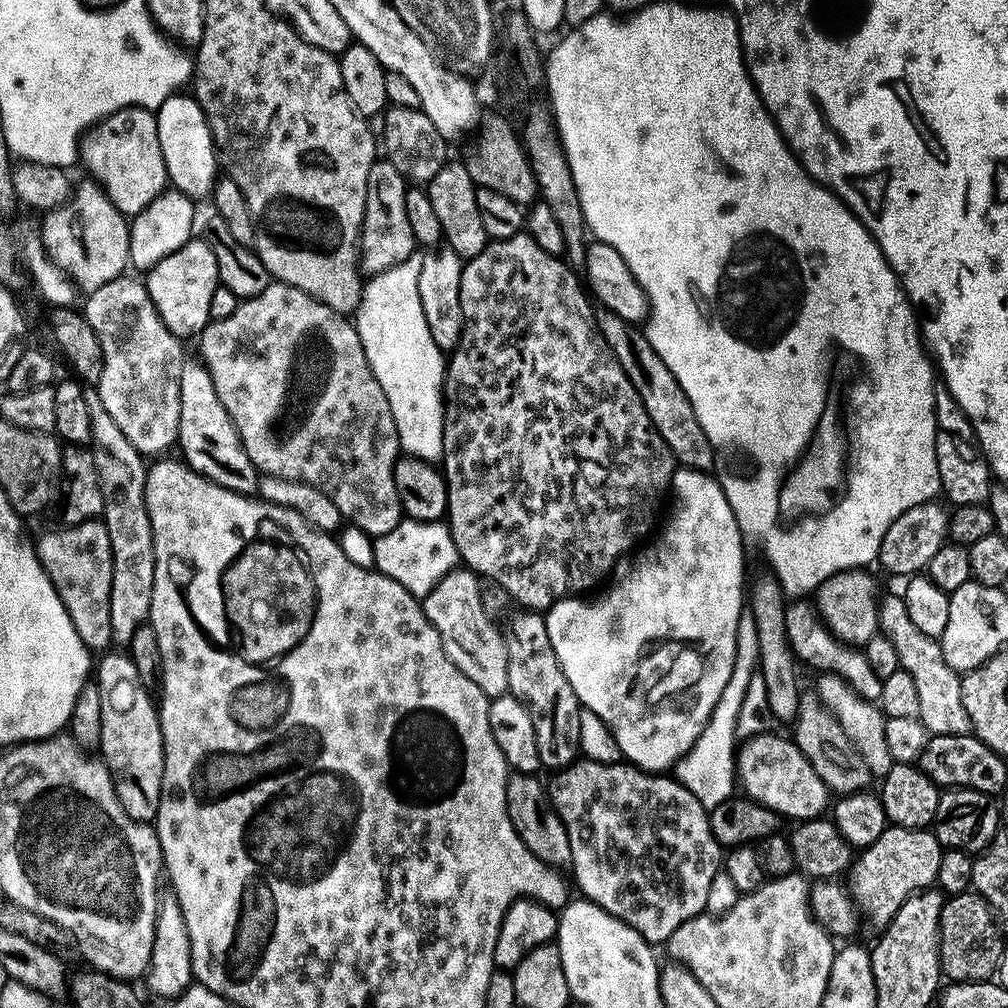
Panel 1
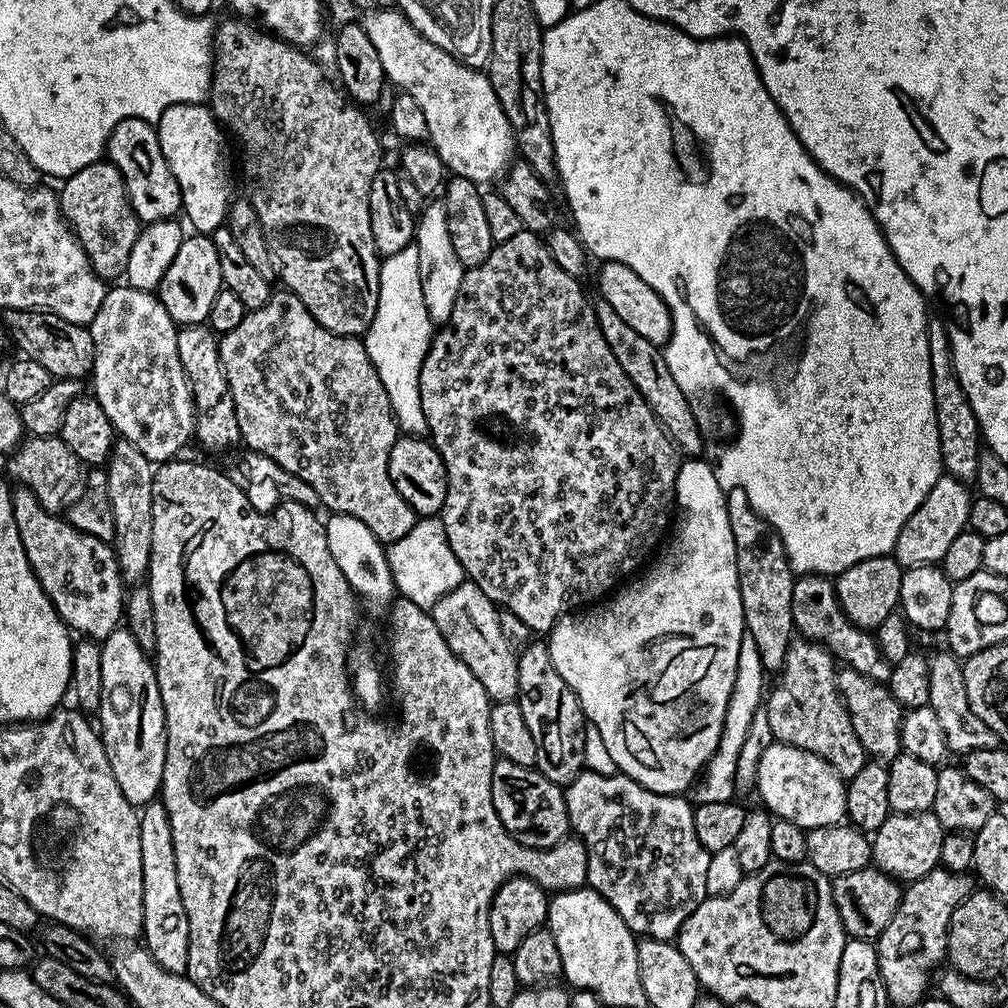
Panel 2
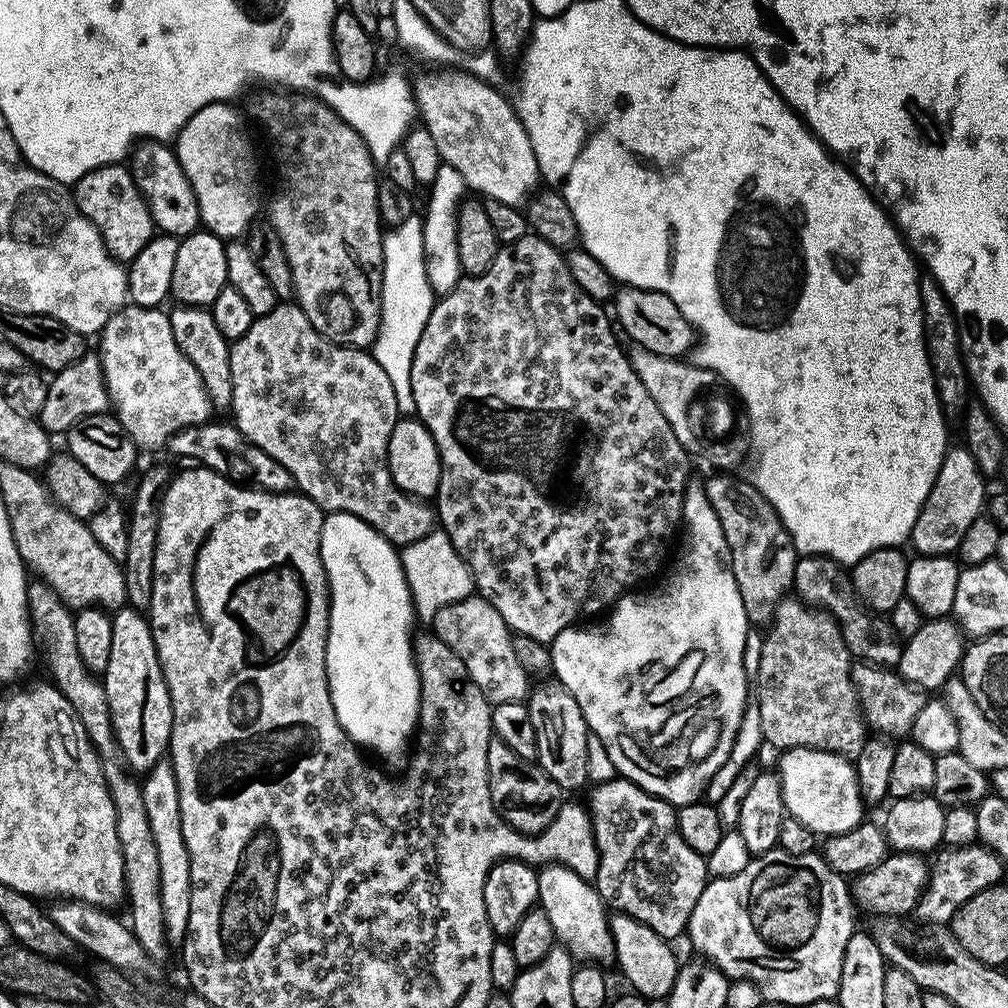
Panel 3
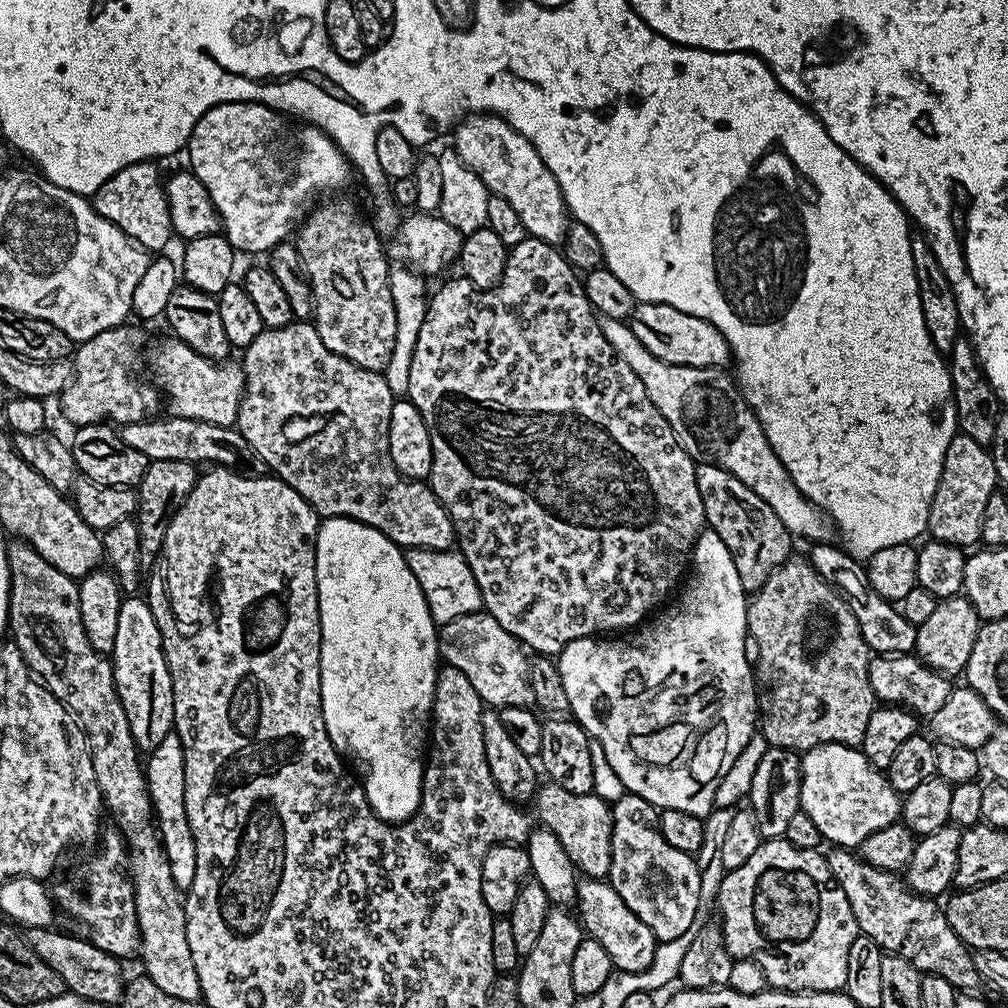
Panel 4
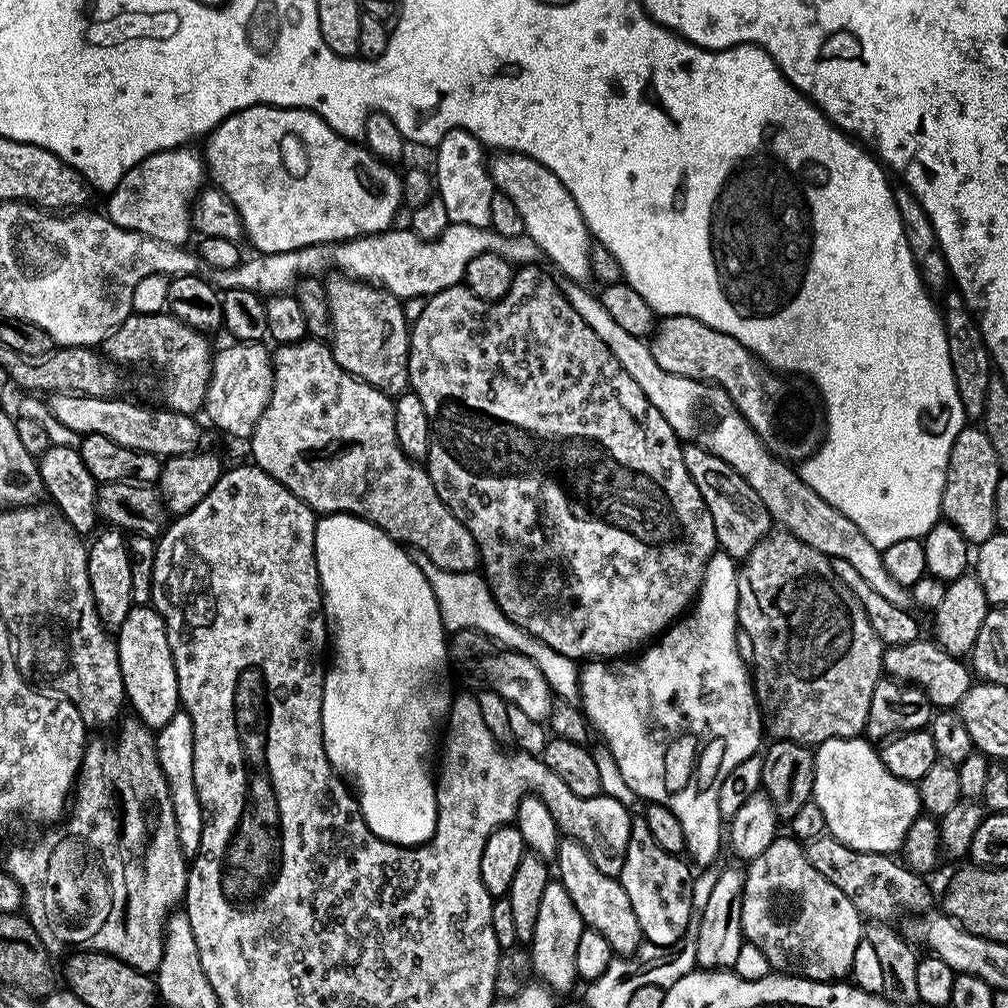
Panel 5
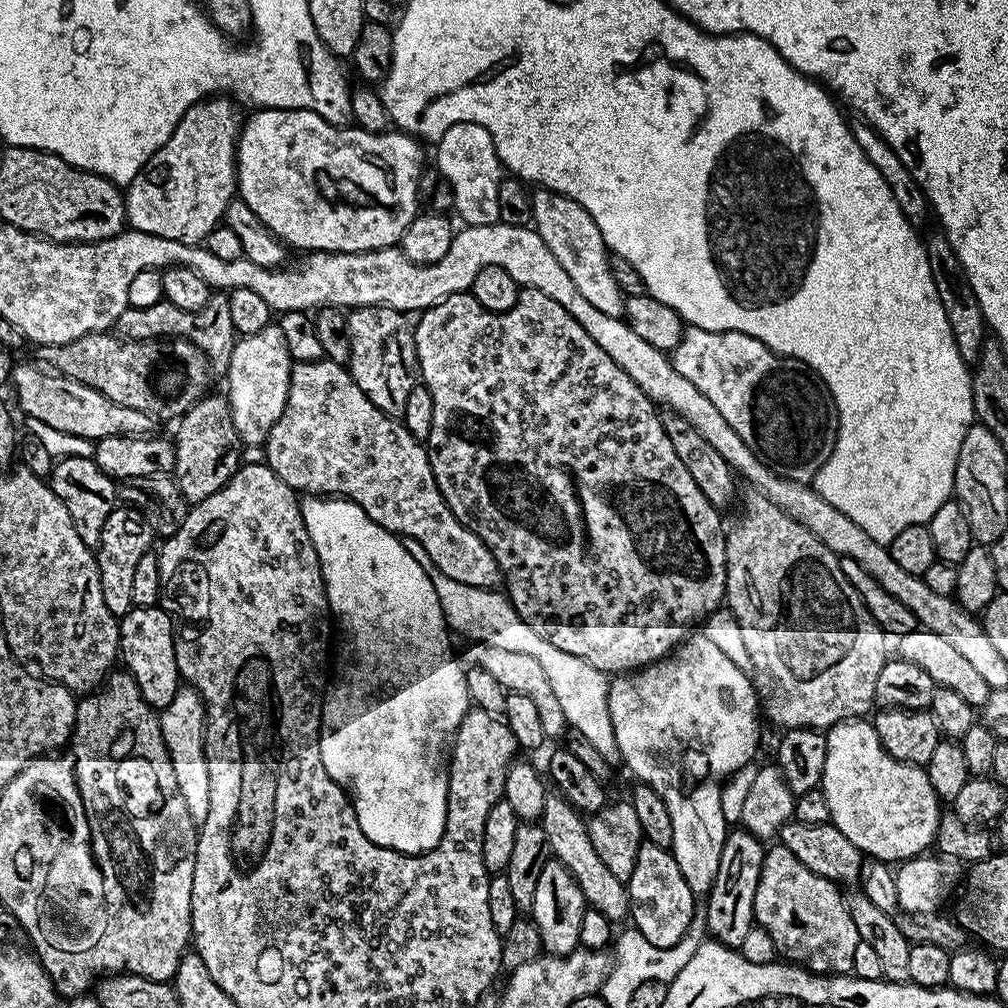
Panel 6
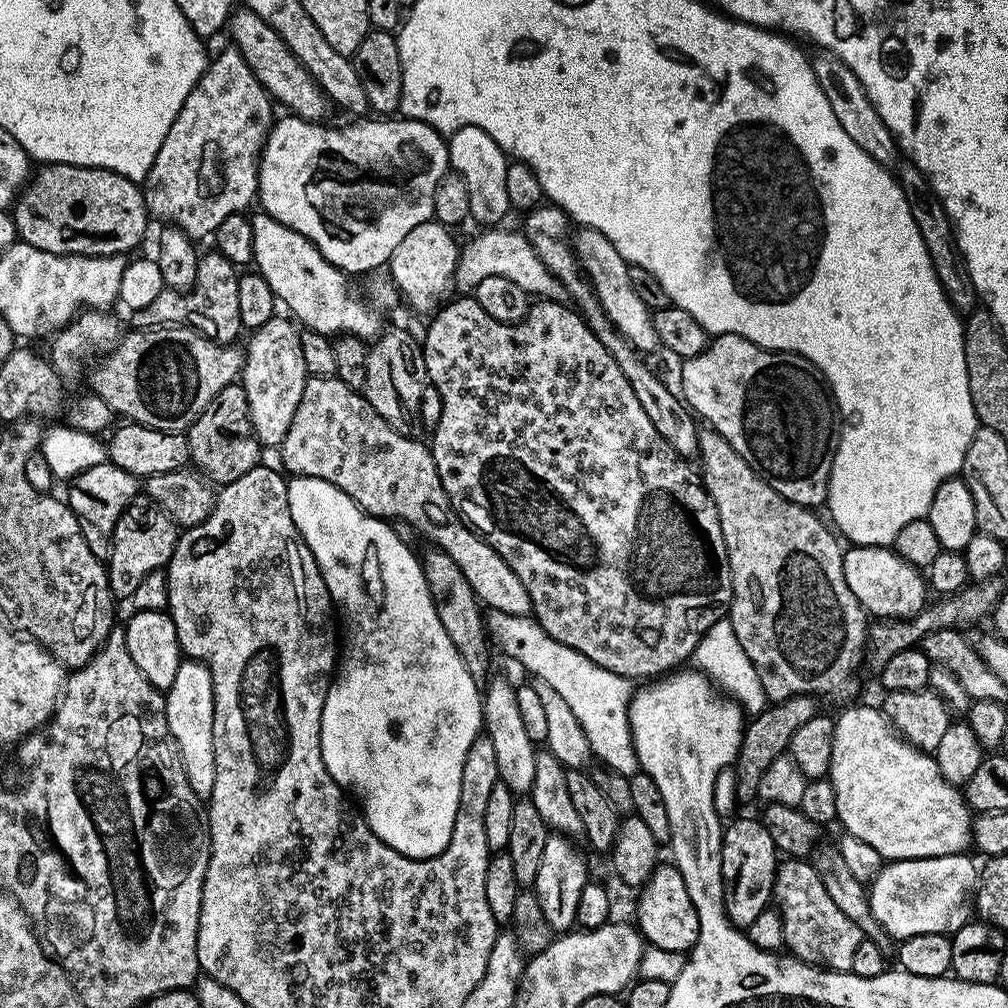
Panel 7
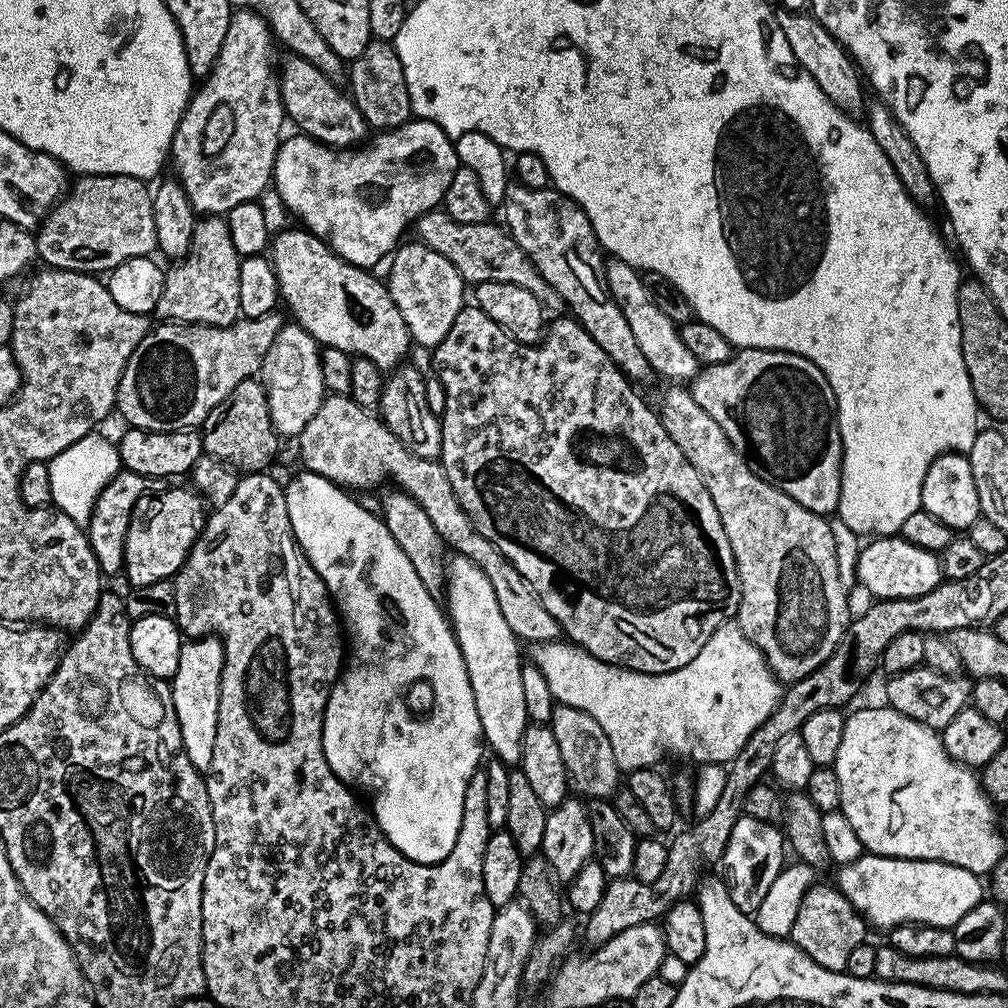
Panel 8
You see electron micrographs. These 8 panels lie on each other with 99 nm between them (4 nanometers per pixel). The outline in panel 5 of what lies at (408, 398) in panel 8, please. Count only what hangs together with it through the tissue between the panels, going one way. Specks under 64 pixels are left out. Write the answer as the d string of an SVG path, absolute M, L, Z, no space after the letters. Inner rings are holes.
M343 274L333 275L332 281L327 281L328 305L330 306L330 322L332 323L332 334L330 347L332 356L357 380L365 380L373 384L378 390L389 394L400 394L409 387L408 382L408 337L410 335L409 317L404 317L404 308L401 297L392 292L386 292L379 286L353 280L350 276Z

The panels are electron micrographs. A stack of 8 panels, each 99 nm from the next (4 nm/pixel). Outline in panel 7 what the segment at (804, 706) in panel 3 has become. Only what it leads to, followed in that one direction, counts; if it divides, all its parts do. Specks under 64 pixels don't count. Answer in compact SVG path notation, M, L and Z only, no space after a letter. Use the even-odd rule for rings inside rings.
M711 430L700 432L699 460L702 483L718 510L732 571L730 619L734 634L758 672L767 699L772 702L795 696L850 699L856 692L855 668L859 669L864 659L864 641L868 638L870 620L858 598L850 594L850 586L846 586L842 574L844 548L837 533L827 523L824 525L813 509L782 498L778 490L771 488L763 476L736 453L722 434Z

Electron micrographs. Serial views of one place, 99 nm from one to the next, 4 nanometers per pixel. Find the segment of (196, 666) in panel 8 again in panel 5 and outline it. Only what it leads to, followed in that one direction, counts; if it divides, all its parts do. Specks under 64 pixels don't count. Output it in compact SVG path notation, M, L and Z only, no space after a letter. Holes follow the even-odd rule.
M178 710L166 726L162 726L155 733L156 753L158 762L162 766L162 774L170 790L170 802L174 808L174 822L178 826L178 842L185 857L195 857L202 842L202 802L198 798L198 790L194 786L194 726L190 722L190 714Z

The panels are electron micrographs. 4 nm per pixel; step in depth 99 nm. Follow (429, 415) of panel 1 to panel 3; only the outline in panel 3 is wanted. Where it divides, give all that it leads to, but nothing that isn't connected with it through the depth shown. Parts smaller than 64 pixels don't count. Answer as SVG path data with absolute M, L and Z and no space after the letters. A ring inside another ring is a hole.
M409 222L389 227L384 237L384 269L382 270L382 286L380 287L380 329L376 341L371 346L372 357L386 370L390 377L390 386L394 386L394 398L398 398L401 413L408 414L414 409L414 394L410 386L410 366L414 362L414 354L418 346L418 338L422 338L422 330L426 330L426 322L432 313L434 293L432 281L426 274L424 261L424 226L420 222Z

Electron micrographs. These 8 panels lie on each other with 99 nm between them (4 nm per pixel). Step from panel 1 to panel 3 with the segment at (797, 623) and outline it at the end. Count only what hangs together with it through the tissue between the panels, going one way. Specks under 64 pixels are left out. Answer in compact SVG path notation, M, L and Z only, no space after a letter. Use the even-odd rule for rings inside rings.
M800 556L794 566L792 588L795 595L811 608L819 608L835 618L842 630L848 652L857 661L876 664L879 668L895 669L902 658L903 643L896 635L891 619L861 604L849 569L828 556Z

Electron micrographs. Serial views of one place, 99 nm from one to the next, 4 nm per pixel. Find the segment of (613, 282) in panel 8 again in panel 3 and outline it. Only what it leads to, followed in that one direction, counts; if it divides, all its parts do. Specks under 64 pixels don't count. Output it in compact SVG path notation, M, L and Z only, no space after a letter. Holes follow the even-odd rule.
M432 70L429 76L420 76L414 80L419 119L423 127L430 130L430 135L434 138L434 146L438 146L441 161L454 166L454 170L462 174L462 178L473 193L481 192L476 194L489 200L506 202L506 206L520 208L537 191L542 177L536 155L530 146L530 138L516 116L513 101L509 97L507 100L498 89L492 88L496 86L489 81L479 80L477 76L464 70L452 71L456 70Z

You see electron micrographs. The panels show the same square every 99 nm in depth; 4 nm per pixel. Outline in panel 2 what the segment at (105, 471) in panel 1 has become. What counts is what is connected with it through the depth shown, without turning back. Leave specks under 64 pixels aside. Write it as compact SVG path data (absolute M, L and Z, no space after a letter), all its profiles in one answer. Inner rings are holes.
M117 439L106 465L110 506L114 510L114 551L125 585L136 586L148 575L154 534L154 464L130 442Z

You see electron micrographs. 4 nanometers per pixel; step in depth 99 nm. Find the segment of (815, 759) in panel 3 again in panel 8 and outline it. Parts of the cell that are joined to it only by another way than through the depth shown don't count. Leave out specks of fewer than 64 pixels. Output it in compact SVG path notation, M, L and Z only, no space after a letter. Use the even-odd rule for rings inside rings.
M887 706L860 708L852 713L849 711L846 716L846 730L842 730L842 746L838 746L838 758L834 767L838 774L838 782L842 786L842 802L839 811L843 812L845 818L849 820L855 834L869 853L877 856L896 856L900 860L937 860L954 866L962 866L978 877L993 872L1000 859L1006 855L1004 836L996 825L997 809L988 799L984 787L980 785L979 775L973 769L966 768L948 757L937 729L922 726L922 722L914 722L914 718L906 718L906 714L898 714L898 710Z

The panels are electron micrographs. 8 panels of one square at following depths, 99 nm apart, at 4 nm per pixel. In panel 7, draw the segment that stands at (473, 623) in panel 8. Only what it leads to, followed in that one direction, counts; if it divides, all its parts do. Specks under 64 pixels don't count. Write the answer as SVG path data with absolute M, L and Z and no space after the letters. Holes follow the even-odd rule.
M489 679L482 692L484 701L483 731L494 742L494 758L498 758L499 783L505 784L514 794L531 793L534 786L534 762L537 745L526 734L526 725L522 723L522 713L518 711L516 688L504 680Z

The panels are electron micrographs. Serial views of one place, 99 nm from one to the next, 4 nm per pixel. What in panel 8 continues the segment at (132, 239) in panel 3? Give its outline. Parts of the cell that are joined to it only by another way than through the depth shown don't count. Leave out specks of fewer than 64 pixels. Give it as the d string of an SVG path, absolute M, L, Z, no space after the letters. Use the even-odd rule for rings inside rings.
M251 10L233 11L218 58L210 74L203 77L201 84L204 85L193 91L188 109L178 122L170 149L170 164L176 167L175 179L180 181L186 198L197 213L209 216L226 214L234 210L234 206L242 206L242 202L260 198L264 187L269 187L276 152L282 143L280 131L286 125L278 72L274 64L272 68L272 44L272 30L262 17Z

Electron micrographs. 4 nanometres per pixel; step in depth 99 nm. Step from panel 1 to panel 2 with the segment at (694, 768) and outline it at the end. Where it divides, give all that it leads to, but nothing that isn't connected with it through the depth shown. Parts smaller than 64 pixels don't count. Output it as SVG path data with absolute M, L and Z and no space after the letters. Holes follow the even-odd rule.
M745 634L738 650L738 670L734 678L734 690L730 694L730 702L726 706L722 738L718 742L718 750L708 760L708 767L703 771L702 779L695 785L696 798L694 800L696 804L726 802L733 799L736 792L738 754L742 754L742 742L746 742L746 733L750 730L750 722L754 720L754 714L761 711L762 701L766 696L764 679L766 679L766 673L762 666L762 658L758 658L758 646L754 646L754 638Z

